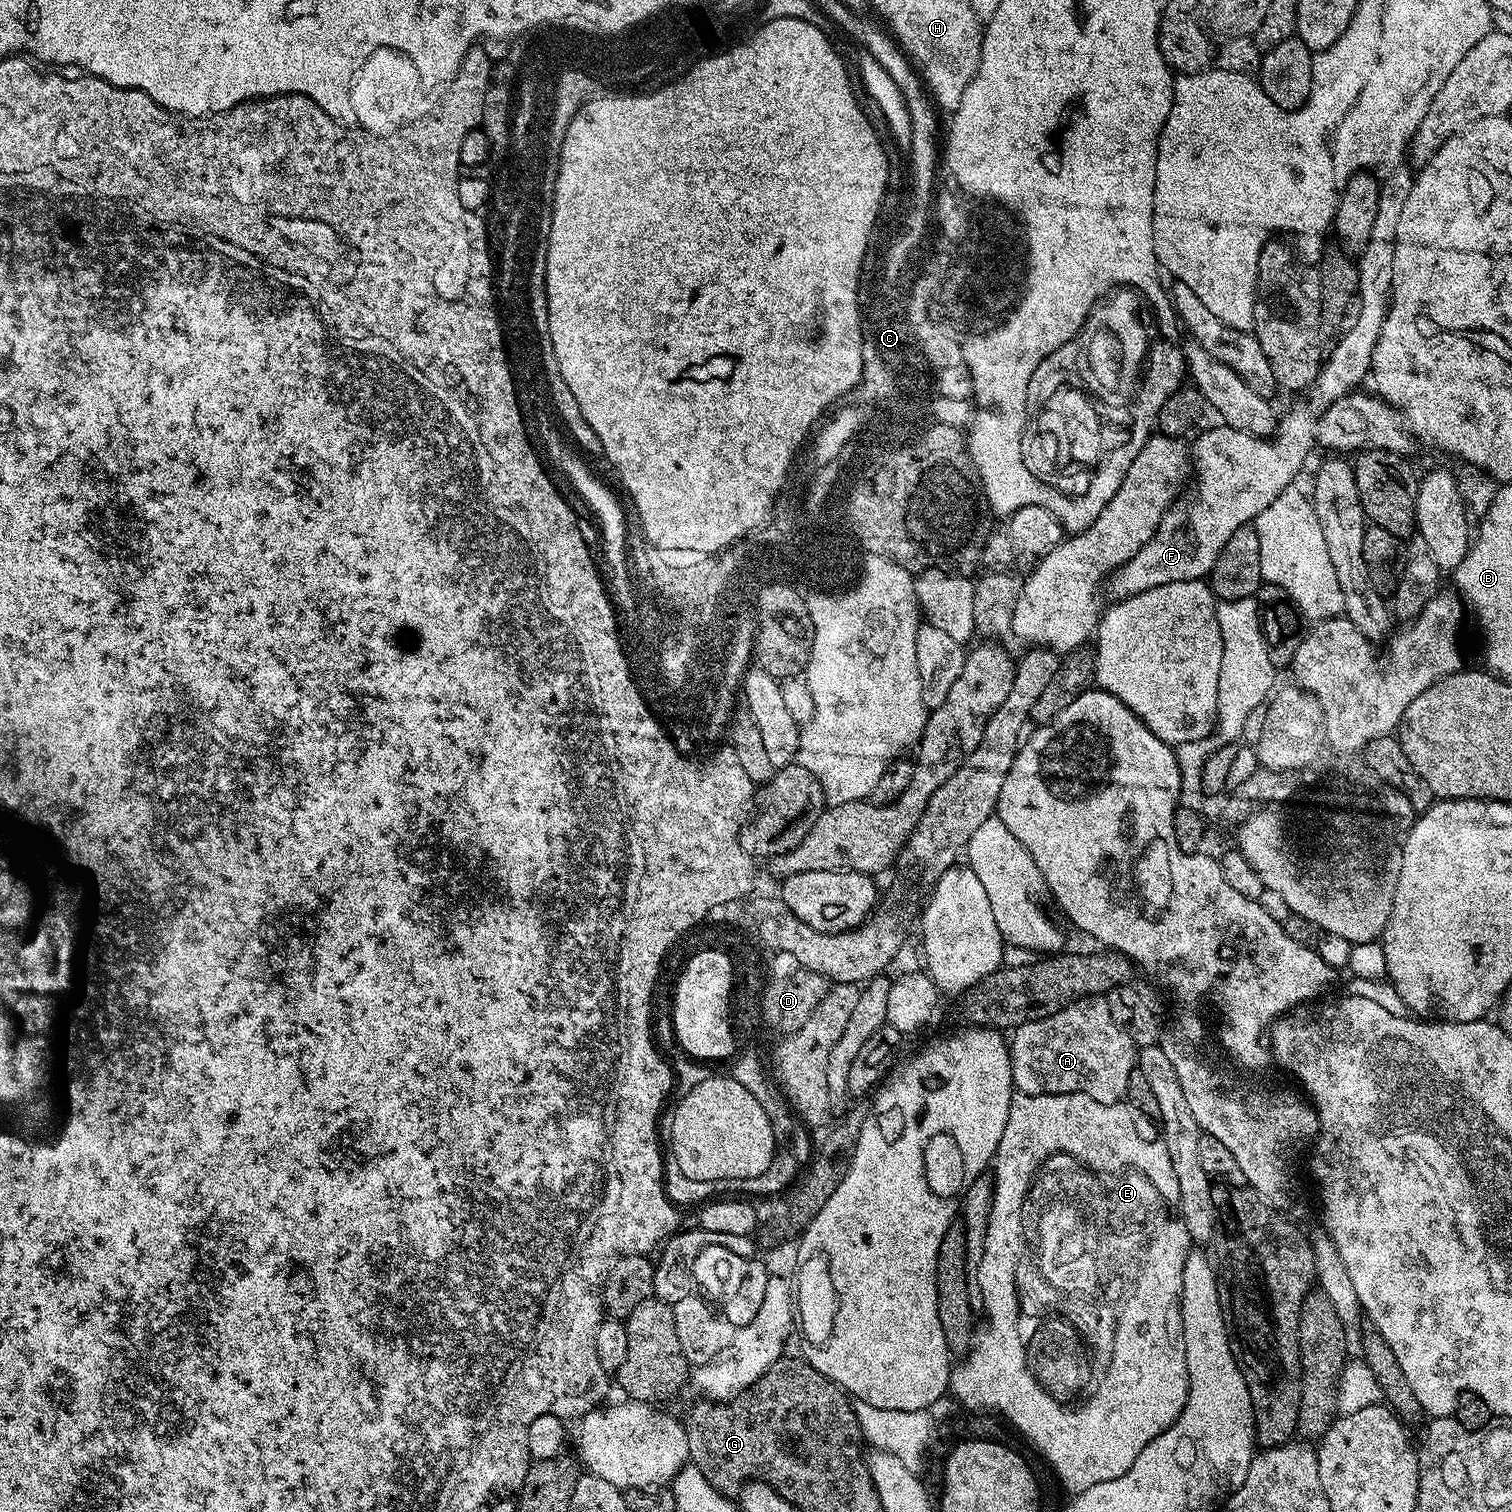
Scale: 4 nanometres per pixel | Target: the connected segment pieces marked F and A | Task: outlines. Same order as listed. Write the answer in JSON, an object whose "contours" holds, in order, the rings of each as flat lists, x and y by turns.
{"contours":[[[1292,408,1288,413,1279,417,1276,426,1276,435,1271,438,1262,436,1251,436,1242,430,1234,430,1227,426,1219,426,1220,428,1208,428,1193,444,1190,444,1190,468,1196,474,1196,481,1192,484,1192,489,1188,493,1181,495,1179,499,1173,503,1171,508,1167,508,1163,518,1160,520,1160,525,1157,526,1156,532,1150,538,1150,542,1146,542,1138,550,1138,554,1134,554,1134,558,1130,558,1124,565,1113,571,1112,575,1107,577,1106,588,1113,592,1113,597,1116,600,1125,600,1128,596,1134,594,1142,594,1142,590,1154,590,1154,586,1166,586,1166,582,1186,582,1187,580,1203,580,1209,575,1214,566,1214,562,1218,562,1218,554,1222,550,1222,546,1226,546,1227,540,1230,539,1230,534,1234,534,1234,530,1251,525,1255,521,1258,514,1262,514,1262,510,1266,510,1266,506,1270,506,1270,502,1274,502,1274,498,1278,498,1278,494,1282,494,1282,490,1293,487,1296,475,1300,472,1300,467,1308,460,1308,455,1311,454,1312,448,1317,447,1316,443,1316,422,1317,417,1311,416,1308,412,1299,412,1298,409]],[[1088,996,1076,1000,1048,1017,1026,1022,1011,1033,1012,1082,1017,1093,1025,1096,1057,1096,1058,1094,1086,1094,1094,1102,1119,1104,1126,1097,1126,1081,1130,1070,1136,1067,1138,1049,1136,1043,1110,1014,1107,999]]]}

